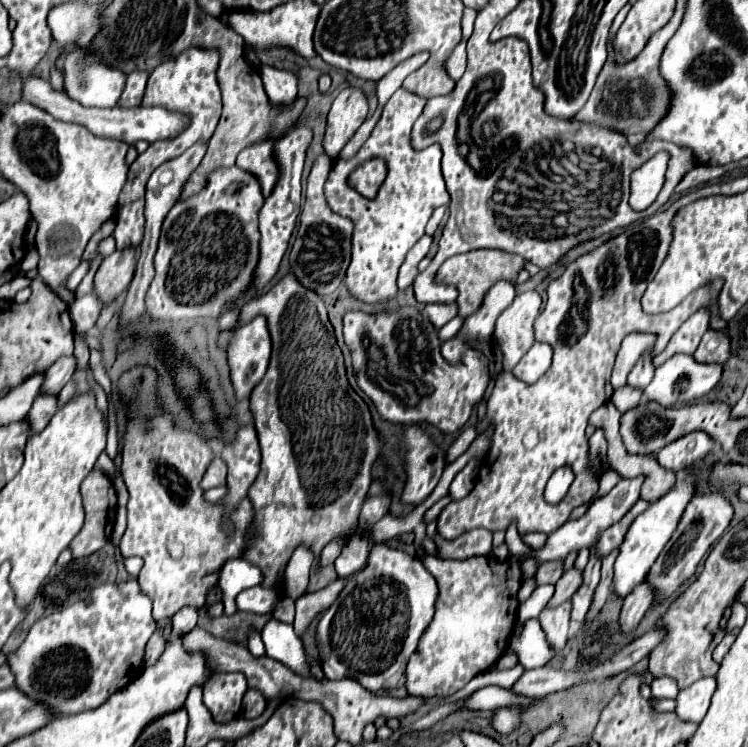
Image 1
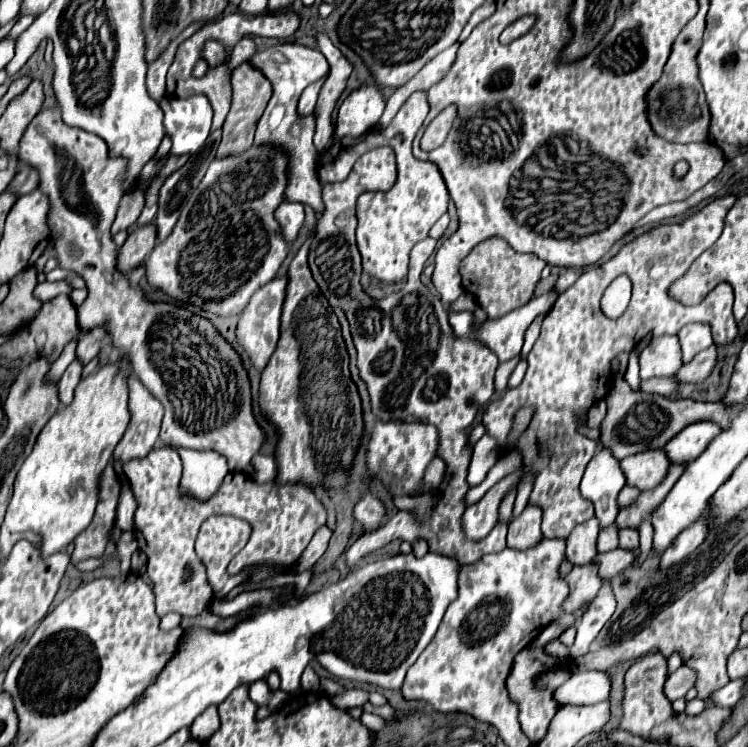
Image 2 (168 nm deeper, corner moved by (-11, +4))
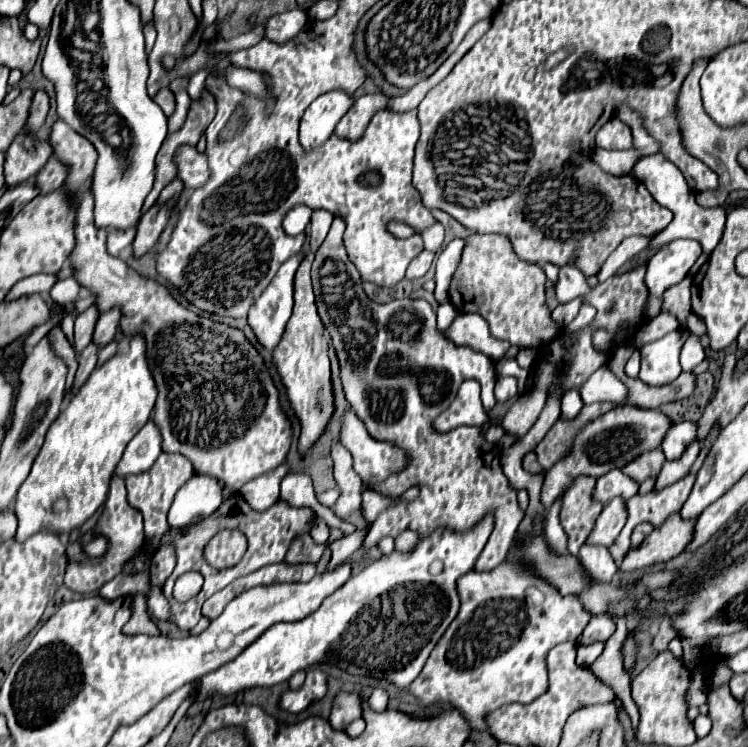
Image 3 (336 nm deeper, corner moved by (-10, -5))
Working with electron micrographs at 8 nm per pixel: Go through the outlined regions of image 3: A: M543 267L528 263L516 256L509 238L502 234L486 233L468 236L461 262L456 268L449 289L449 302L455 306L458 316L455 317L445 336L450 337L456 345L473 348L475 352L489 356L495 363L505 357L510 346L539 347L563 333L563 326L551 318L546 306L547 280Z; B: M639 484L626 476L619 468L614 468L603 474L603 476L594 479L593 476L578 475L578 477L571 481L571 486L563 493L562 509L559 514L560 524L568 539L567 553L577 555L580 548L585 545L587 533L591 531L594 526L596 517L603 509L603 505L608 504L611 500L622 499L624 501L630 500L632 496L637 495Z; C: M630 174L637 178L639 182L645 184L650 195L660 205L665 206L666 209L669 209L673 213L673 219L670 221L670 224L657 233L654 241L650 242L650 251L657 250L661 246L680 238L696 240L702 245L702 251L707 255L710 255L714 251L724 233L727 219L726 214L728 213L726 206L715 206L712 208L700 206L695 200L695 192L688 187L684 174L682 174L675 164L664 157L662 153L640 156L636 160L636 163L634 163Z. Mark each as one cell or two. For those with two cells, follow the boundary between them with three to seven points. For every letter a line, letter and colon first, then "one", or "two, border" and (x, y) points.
A: two, border (459, 313), (479, 313), (486, 320), (489, 331), (495, 337), (505, 339), (510, 345)
B: two, border (596, 479), (590, 493), (590, 498), (595, 503), (602, 505)
C: one

